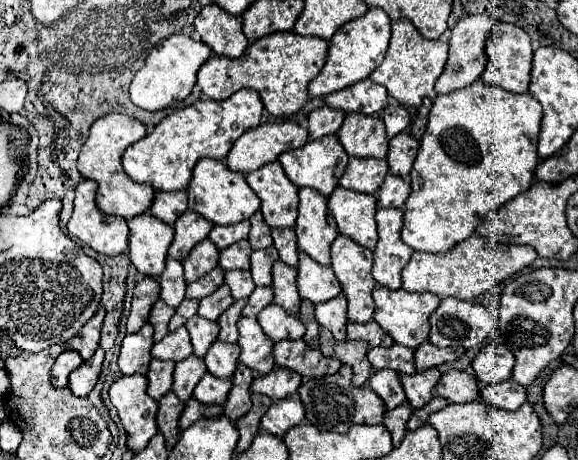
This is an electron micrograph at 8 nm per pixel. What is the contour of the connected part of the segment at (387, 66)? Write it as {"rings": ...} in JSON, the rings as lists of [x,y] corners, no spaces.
{"rings":[[[409,19],[393,21],[391,25],[391,43],[385,53],[383,63],[369,75],[373,83],[379,83],[387,89],[387,93],[397,99],[405,107],[419,107],[425,97],[435,99],[435,81],[439,73],[443,71],[443,65],[447,61],[447,47],[449,47],[449,35],[445,33],[439,39],[425,39],[415,29],[415,25]]]}

